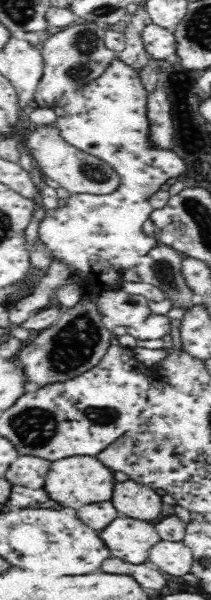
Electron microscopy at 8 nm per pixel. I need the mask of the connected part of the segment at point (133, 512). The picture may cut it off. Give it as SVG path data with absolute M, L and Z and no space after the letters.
M126 479L113 484L111 502L119 516L156 522L160 519L163 506L161 497L152 488L136 480Z

